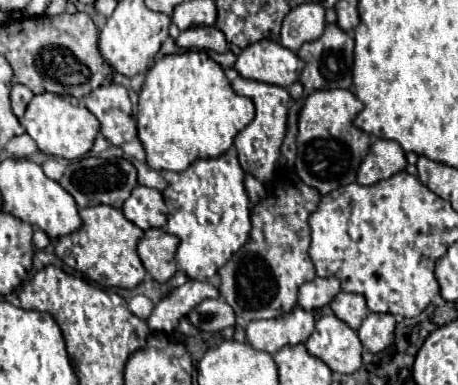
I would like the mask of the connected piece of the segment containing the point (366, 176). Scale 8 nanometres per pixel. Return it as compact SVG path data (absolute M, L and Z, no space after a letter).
M377 139L367 157L363 159L359 173L357 173L357 183L361 185L373 185L377 181L389 179L391 175L403 171L407 165L405 161L405 153L401 149L401 145L397 145L397 141L385 141L385 139Z

